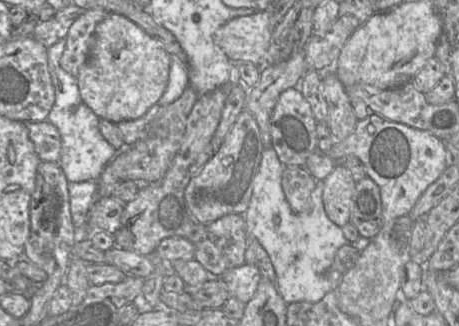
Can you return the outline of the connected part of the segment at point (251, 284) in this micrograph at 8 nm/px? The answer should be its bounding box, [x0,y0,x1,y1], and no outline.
[218,264,262,304]

